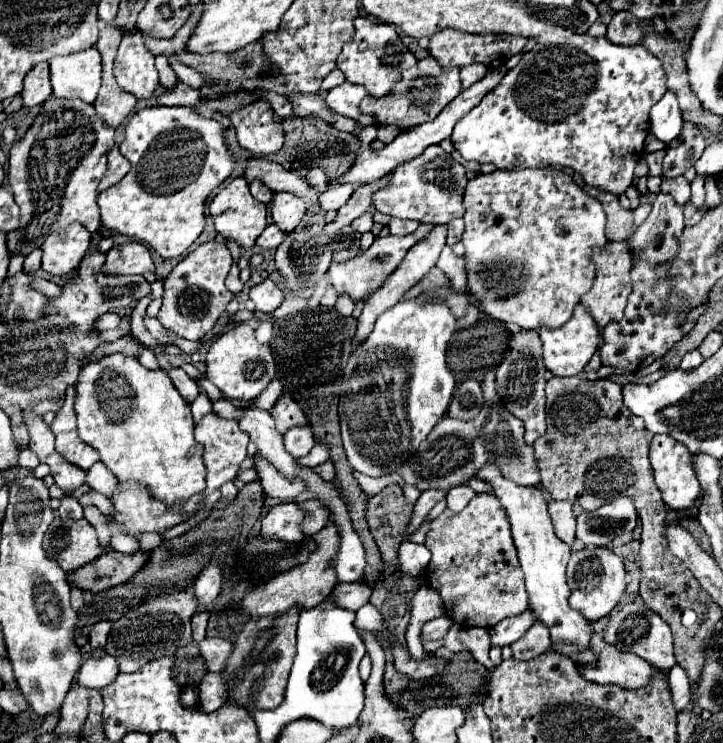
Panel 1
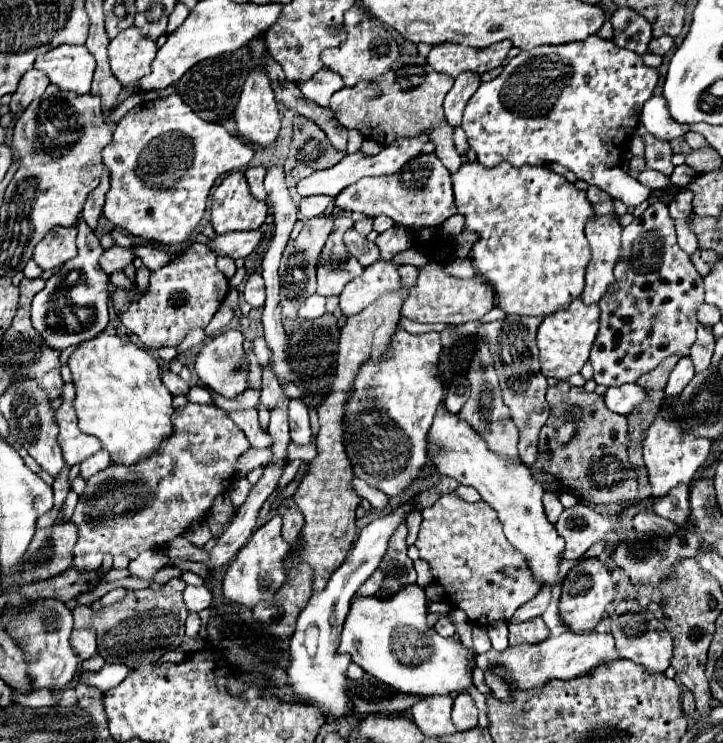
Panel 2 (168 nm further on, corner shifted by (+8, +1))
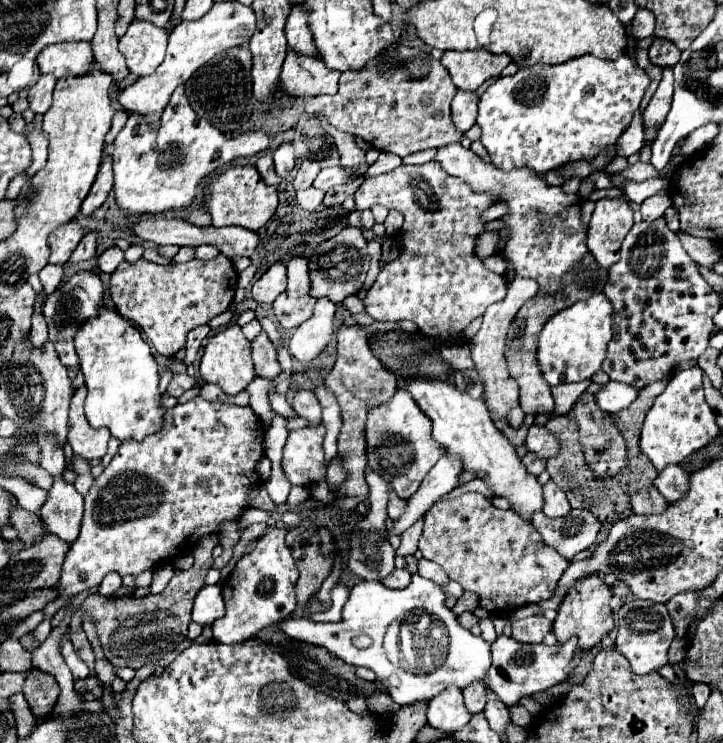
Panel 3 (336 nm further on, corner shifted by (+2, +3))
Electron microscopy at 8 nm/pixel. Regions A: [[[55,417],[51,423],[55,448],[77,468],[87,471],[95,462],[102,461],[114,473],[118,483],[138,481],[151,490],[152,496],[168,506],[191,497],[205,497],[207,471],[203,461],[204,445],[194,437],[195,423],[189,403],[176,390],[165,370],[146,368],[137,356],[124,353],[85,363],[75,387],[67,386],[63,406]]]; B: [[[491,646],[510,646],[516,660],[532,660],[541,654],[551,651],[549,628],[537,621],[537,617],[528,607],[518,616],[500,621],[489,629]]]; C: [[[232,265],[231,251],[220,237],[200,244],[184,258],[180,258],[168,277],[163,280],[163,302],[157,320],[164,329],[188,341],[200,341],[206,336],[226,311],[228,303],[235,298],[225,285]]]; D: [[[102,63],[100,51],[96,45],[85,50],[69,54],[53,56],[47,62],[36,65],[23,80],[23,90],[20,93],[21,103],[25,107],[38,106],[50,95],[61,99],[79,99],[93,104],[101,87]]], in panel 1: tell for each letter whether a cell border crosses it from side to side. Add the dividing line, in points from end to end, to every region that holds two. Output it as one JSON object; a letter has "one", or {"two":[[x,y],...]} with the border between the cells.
{"A":{"two":[[75,387],[73,410],[76,416],[77,435],[99,454],[100,460]]},"B":{"two":[[537,621],[523,634],[509,645]]},"C":"one","D":{"two":[[47,60],[50,77],[53,94]]}}

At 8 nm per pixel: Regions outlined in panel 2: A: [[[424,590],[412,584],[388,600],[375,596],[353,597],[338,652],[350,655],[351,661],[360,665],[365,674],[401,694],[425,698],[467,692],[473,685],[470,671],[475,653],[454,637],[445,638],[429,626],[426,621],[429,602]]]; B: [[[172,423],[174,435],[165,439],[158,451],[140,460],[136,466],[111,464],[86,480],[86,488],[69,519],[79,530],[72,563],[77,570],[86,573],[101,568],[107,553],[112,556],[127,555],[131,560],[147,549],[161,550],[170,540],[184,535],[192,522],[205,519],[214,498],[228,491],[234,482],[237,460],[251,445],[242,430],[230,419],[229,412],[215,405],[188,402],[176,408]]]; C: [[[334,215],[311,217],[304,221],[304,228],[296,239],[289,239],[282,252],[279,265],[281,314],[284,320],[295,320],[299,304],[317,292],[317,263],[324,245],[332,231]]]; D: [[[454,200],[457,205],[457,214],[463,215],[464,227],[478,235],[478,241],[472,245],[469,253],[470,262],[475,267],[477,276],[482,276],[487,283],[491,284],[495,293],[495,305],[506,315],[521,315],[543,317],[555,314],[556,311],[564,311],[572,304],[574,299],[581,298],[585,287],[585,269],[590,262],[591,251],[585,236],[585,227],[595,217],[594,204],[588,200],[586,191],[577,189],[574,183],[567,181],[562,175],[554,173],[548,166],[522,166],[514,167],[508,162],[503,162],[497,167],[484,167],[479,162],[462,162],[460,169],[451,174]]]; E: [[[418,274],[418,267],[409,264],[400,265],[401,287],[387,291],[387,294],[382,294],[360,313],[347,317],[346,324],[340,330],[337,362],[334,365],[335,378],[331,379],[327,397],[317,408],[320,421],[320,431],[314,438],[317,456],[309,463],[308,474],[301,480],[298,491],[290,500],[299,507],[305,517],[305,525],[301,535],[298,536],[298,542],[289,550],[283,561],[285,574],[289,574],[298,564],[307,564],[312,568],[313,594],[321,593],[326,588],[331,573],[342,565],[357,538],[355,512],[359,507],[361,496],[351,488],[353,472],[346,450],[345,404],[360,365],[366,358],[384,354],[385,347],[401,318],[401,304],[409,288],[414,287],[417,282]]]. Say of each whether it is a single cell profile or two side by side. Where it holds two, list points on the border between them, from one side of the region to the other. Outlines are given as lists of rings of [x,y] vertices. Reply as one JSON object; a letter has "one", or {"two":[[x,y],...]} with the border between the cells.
{"A":"one","B":"one","C":"one","D":"one","E":"one"}

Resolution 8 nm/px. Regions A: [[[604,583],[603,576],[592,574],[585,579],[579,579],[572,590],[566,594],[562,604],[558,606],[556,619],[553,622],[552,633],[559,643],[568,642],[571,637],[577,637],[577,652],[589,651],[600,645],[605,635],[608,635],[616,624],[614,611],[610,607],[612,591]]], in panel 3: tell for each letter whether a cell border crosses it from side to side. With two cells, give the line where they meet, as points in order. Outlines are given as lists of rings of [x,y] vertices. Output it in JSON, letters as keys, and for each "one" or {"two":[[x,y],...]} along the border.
{"A":"one"}

